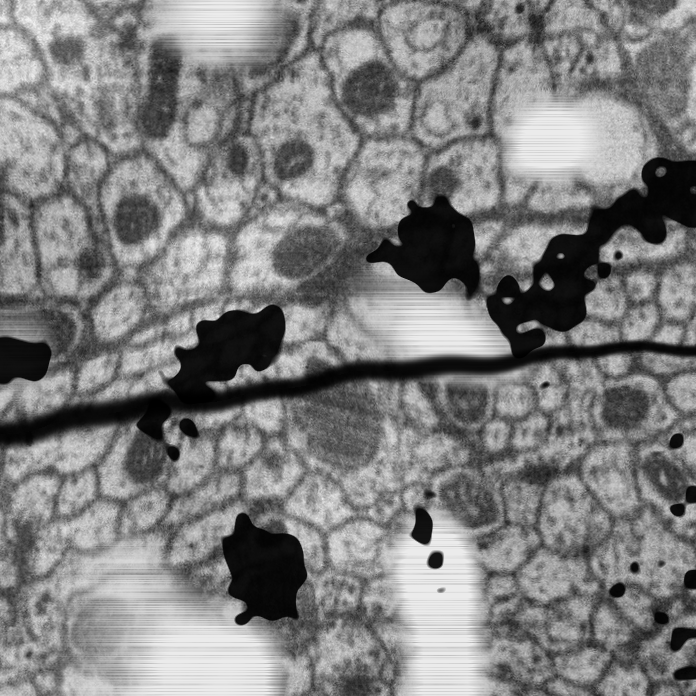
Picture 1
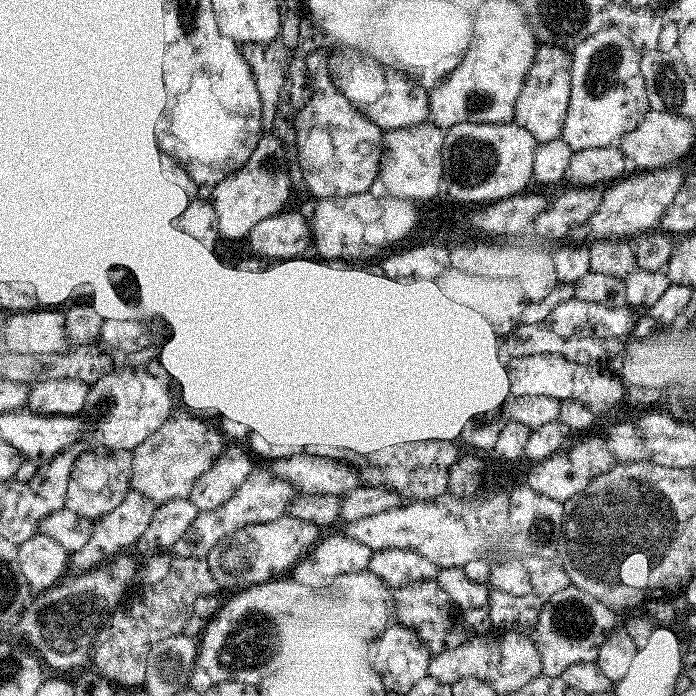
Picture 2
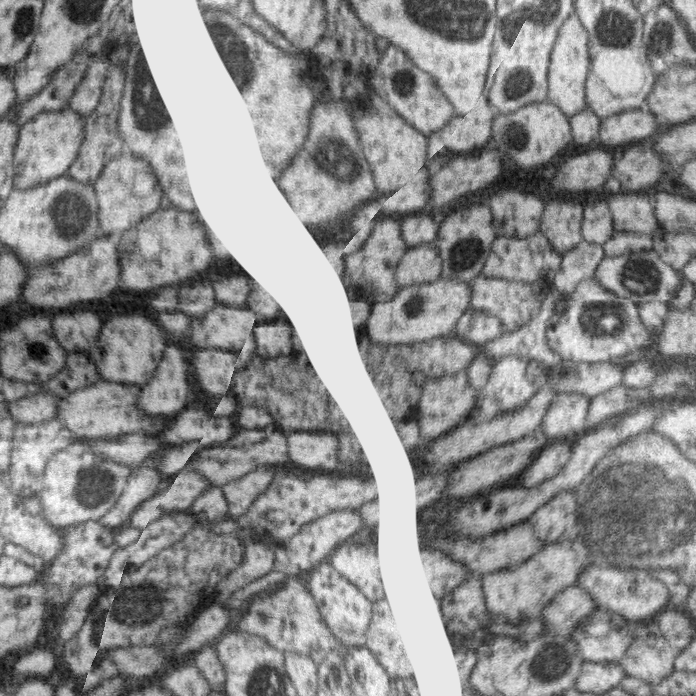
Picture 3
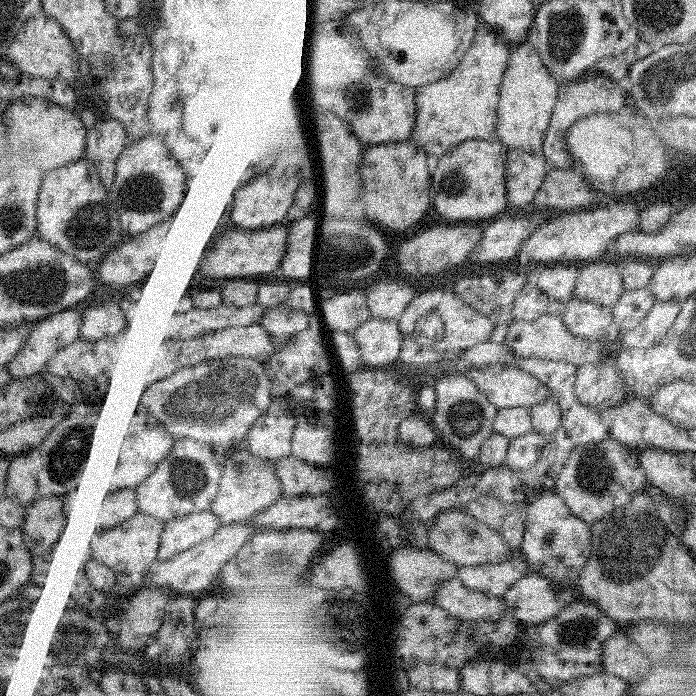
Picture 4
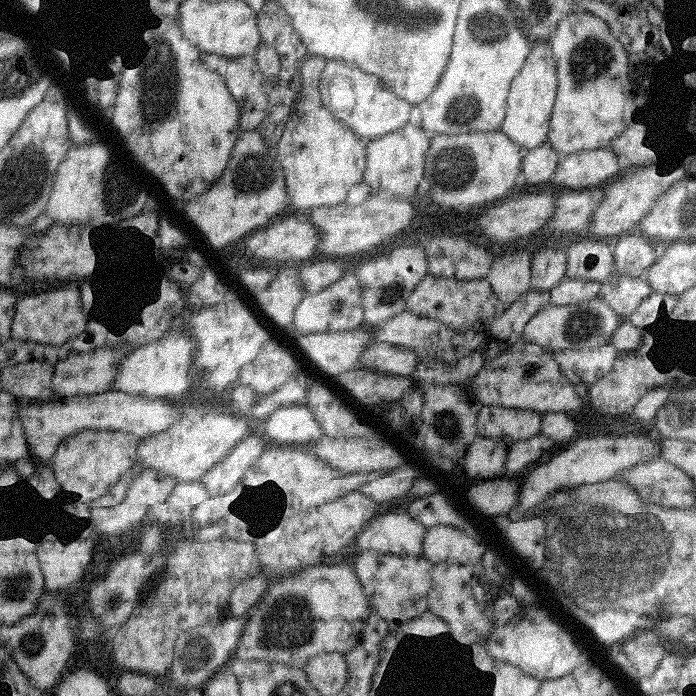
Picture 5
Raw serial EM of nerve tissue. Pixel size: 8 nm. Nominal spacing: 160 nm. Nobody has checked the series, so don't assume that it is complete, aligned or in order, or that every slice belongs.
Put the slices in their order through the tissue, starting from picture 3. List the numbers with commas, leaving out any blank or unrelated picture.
3, 5, 2, 4, 1

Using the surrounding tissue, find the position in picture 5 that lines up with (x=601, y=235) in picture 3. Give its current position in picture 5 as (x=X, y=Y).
(x=555, y=276)

